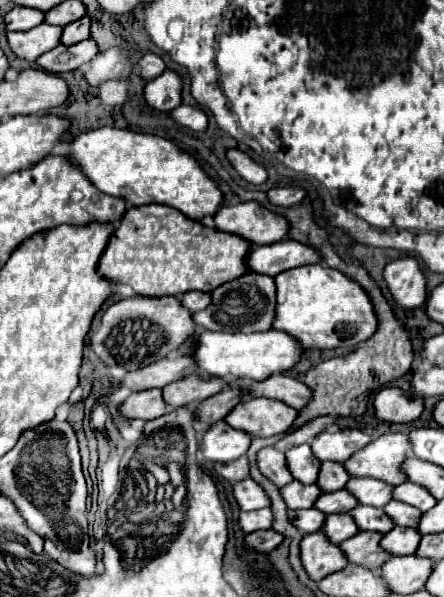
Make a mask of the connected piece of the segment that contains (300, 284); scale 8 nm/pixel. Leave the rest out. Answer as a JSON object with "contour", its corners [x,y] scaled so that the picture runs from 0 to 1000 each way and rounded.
{"contour":[[[730,441],[685,444],[617,464],[622,524],[613,551],[658,561],[685,585],[761,585],[802,581],[833,568],[851,548],[842,514],[802,471],[784,467]]]}

